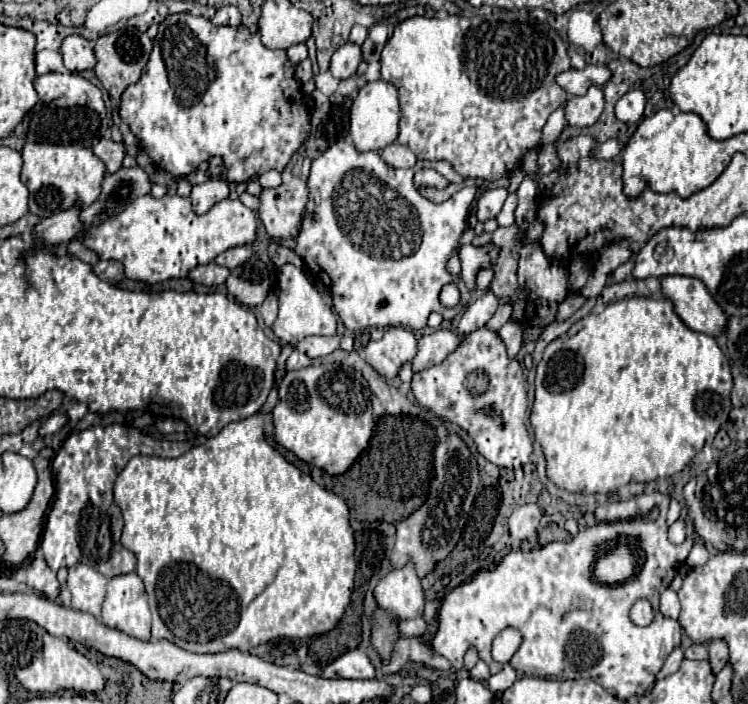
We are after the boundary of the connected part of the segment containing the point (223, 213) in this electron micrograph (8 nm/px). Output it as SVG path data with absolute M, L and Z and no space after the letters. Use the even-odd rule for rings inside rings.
M144 195L134 199L120 215L92 227L84 245L96 251L100 259L120 261L128 279L154 285L166 279L186 277L190 269L214 261L216 255L230 247L254 243L256 227L256 213L240 201L224 199L208 213L196 215L186 197L164 195L162 199L154 199L152 195Z

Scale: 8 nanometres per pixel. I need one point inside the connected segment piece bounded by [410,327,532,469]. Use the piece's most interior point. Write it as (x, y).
(495, 420)

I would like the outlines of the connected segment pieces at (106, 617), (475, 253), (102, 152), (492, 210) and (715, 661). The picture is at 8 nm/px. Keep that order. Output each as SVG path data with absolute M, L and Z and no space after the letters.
M132 571L108 583L102 623L136 639L150 639L150 607L142 579Z
M464 245L460 249L460 265L462 265L462 281L470 291L476 289L476 274L481 268L492 265L490 253L486 247Z
M100 139L92 149L106 163L108 173L116 173L122 167L122 159L126 155L124 143L116 143L112 139Z
M488 189L480 199L478 199L478 221L488 221L488 219L494 219L500 209L502 209L502 203L506 199L506 189Z
M716 639L716 641L708 643L708 651L710 651L712 671L720 673L724 669L724 665L728 663L728 645L722 639Z

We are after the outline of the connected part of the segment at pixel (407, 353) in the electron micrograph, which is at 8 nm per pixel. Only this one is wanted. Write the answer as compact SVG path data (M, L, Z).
M390 327L382 339L370 341L364 349L366 361L386 379L394 379L402 363L416 355L416 335L404 327Z

